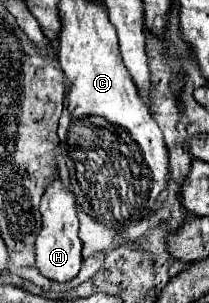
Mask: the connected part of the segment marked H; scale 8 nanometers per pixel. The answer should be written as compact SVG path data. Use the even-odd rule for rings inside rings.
M55 177L51 185L47 187L43 199L41 199L41 231L35 239L35 257L37 257L37 269L51 281L67 283L71 281L79 269L81 269L81 241L79 241L79 219L75 213L73 197L63 187L61 179Z

